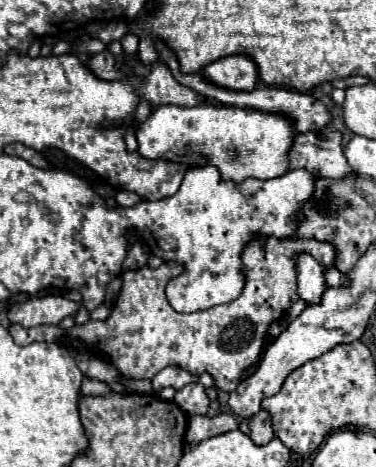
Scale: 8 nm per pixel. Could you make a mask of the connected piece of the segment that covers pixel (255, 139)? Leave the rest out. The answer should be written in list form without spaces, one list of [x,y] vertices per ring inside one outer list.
[[[203,103],[197,107],[177,107],[177,105],[161,105],[157,107],[145,123],[137,127],[137,141],[139,141],[139,153],[147,159],[169,159],[177,163],[187,163],[189,167],[195,165],[207,165],[213,163],[219,167],[223,179],[243,181],[247,177],[257,179],[271,179],[281,177],[287,173],[289,163],[289,147],[293,143],[295,129],[293,123],[287,121],[283,115],[269,115],[255,109],[239,109],[229,105],[215,105],[215,103]]]

